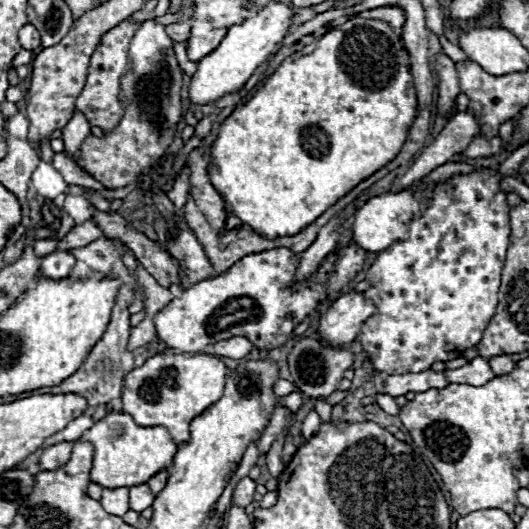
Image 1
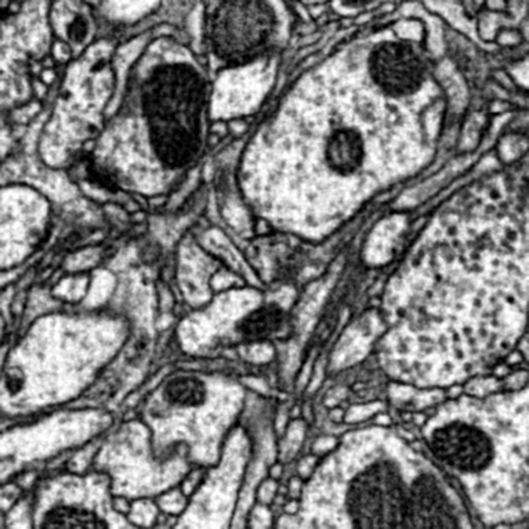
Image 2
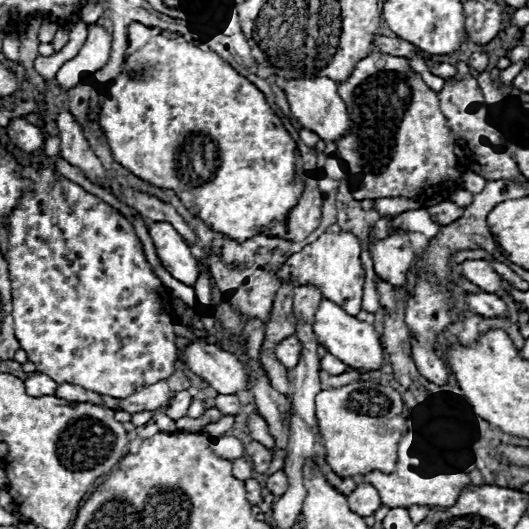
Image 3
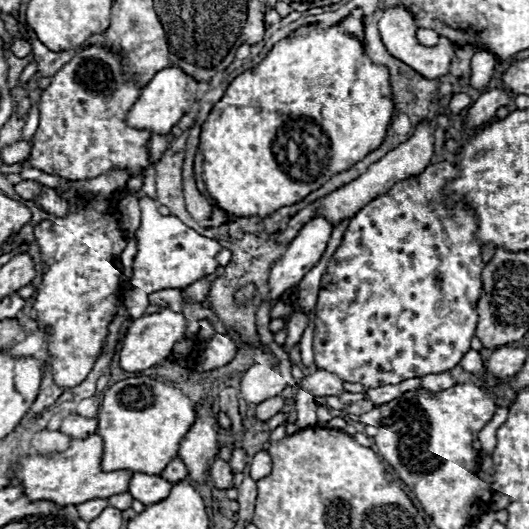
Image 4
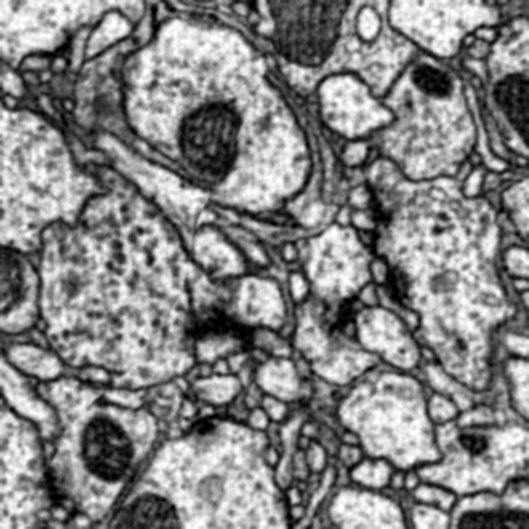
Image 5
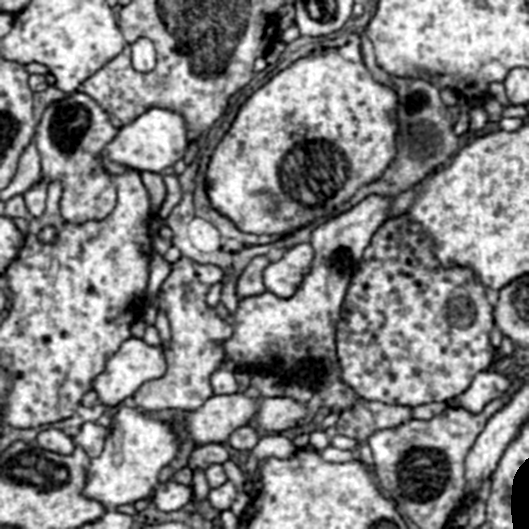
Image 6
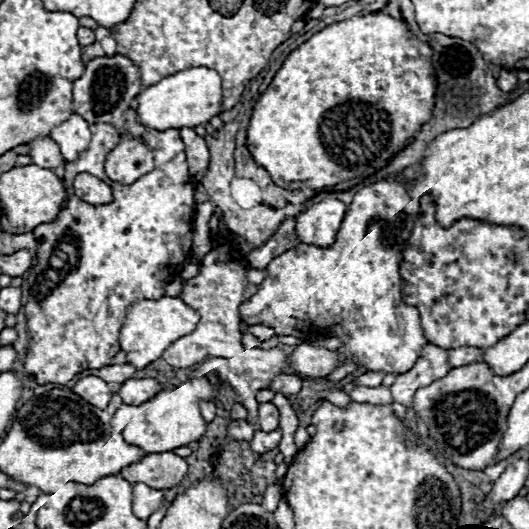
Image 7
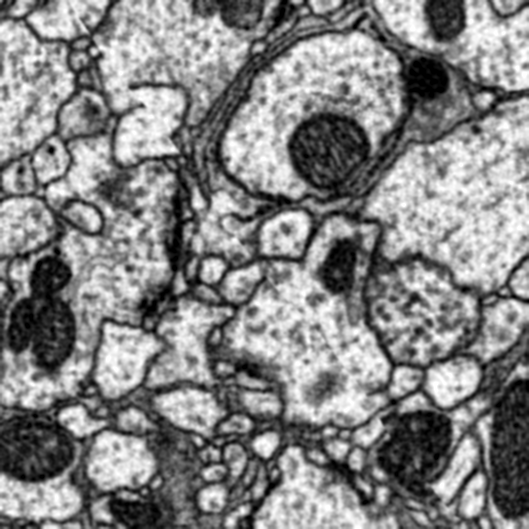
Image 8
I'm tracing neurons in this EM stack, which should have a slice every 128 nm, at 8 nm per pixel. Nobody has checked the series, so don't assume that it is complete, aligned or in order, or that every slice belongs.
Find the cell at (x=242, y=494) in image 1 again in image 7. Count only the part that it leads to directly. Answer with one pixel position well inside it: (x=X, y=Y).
(x=270, y=418)

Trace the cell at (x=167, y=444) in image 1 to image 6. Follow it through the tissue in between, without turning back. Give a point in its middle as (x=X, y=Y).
(x=29, y=488)

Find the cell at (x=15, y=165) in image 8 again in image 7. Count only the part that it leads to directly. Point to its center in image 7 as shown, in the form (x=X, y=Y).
(x=46, y=154)

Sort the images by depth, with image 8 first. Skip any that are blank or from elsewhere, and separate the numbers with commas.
8, 7, 6, 5, 4, 3, 2, 1

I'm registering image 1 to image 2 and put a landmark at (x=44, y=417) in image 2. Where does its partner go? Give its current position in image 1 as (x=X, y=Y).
(x=19, y=408)

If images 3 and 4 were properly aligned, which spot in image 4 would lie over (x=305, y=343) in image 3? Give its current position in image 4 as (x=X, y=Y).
(x=204, y=339)

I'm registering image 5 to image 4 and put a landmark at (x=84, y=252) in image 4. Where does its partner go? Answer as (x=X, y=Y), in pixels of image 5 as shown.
(x=443, y=239)

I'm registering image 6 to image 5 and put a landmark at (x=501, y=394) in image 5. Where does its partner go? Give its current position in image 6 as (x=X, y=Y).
(x=27, y=429)

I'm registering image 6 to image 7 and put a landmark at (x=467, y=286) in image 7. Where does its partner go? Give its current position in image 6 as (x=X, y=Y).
(x=415, y=341)

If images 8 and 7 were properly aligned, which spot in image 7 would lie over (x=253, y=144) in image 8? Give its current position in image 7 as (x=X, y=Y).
(x=282, y=133)

